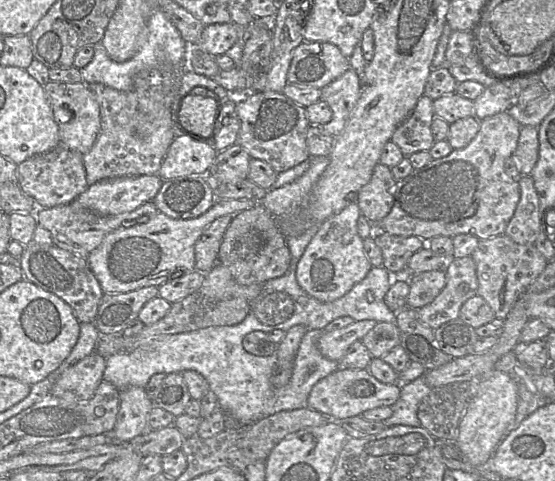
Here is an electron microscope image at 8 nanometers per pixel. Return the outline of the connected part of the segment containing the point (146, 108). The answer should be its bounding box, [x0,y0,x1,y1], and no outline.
[83,74,177,186]

